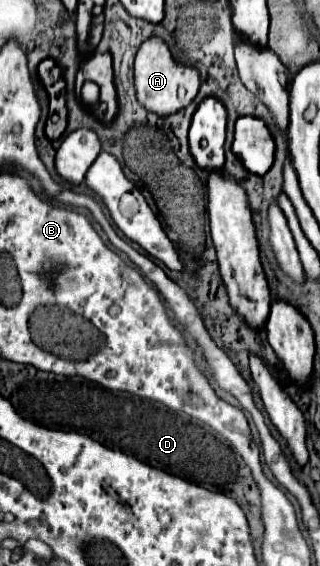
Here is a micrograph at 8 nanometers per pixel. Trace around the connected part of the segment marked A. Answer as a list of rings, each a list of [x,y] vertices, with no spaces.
[[[149,38],[141,44],[135,56],[135,92],[137,102],[143,108],[159,118],[167,118],[193,102],[199,92],[199,72],[195,68],[177,64],[161,38]]]

